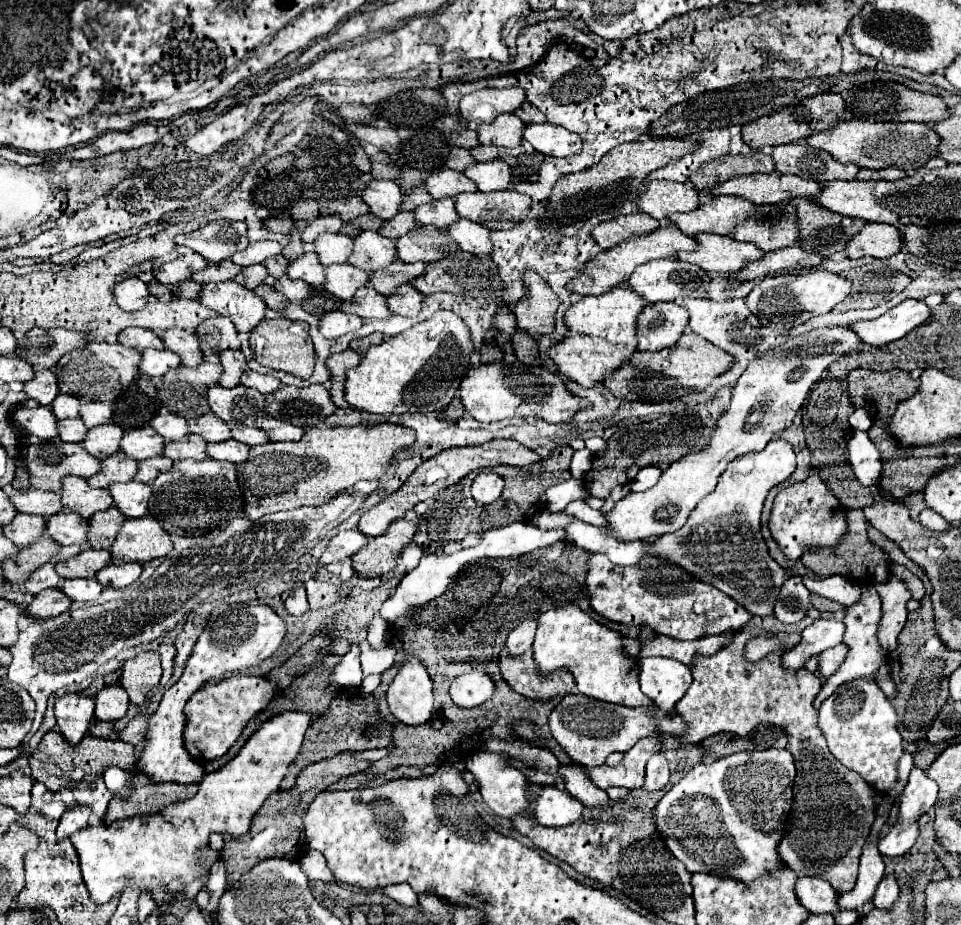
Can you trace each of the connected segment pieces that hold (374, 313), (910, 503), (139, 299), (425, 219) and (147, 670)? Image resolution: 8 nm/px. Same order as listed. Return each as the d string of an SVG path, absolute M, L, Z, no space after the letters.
M372 286L360 288L350 302L340 302L338 308L342 312L356 314L360 318L378 318L378 320L384 320L384 318L392 316L392 312L388 310L388 304L386 304L386 296L378 294Z
M916 492L916 494L910 494L908 498L904 498L904 500L898 500L898 502L902 502L908 510L910 510L910 516L914 518L914 520L918 520L918 514L926 508L926 502L924 502L924 496L922 496L922 492Z
M128 278L128 280L122 280L120 284L114 286L114 296L116 296L118 306L124 312L136 312L136 310L144 308L144 302L150 296L150 292L142 280Z
M452 198L432 200L430 204L424 204L418 210L414 210L414 216L420 224L432 224L436 228L448 228L452 226L452 222L460 220Z
M146 652L124 662L120 686L124 686L132 704L142 706L148 692L158 686L160 678L162 678L160 656L156 652Z

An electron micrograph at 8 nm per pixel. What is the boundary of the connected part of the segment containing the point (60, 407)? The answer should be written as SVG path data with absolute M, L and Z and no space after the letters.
M58 394L56 400L52 402L52 412L54 412L54 416L58 420L78 418L78 414L80 414L80 400L72 398L68 394Z

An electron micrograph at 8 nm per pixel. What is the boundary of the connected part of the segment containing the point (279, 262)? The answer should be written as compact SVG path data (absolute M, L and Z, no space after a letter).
M278 254L278 256L272 256L272 258L268 258L268 260L264 262L264 266L268 268L270 276L274 276L274 278L282 278L282 276L286 276L288 262L290 262L288 258L284 258L282 254Z

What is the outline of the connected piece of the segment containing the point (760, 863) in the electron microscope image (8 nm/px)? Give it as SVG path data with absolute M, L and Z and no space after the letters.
M746 750L726 758L698 762L660 798L652 810L656 830L664 838L668 852L678 858L688 872L706 872L724 878L736 878L748 886L756 878L766 878L776 874L780 868L786 868L784 860L778 854L778 842L784 838L792 806L794 776L794 760L788 750Z

